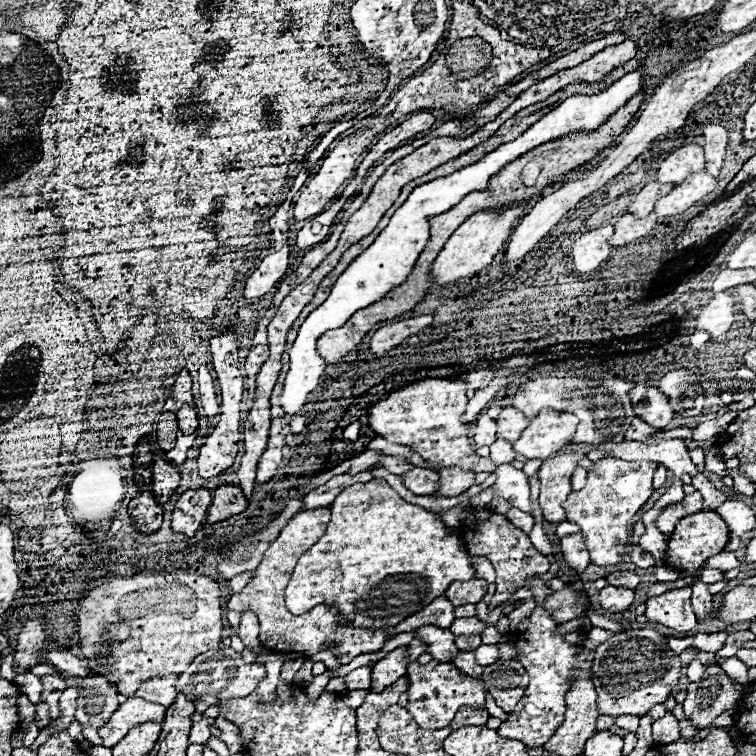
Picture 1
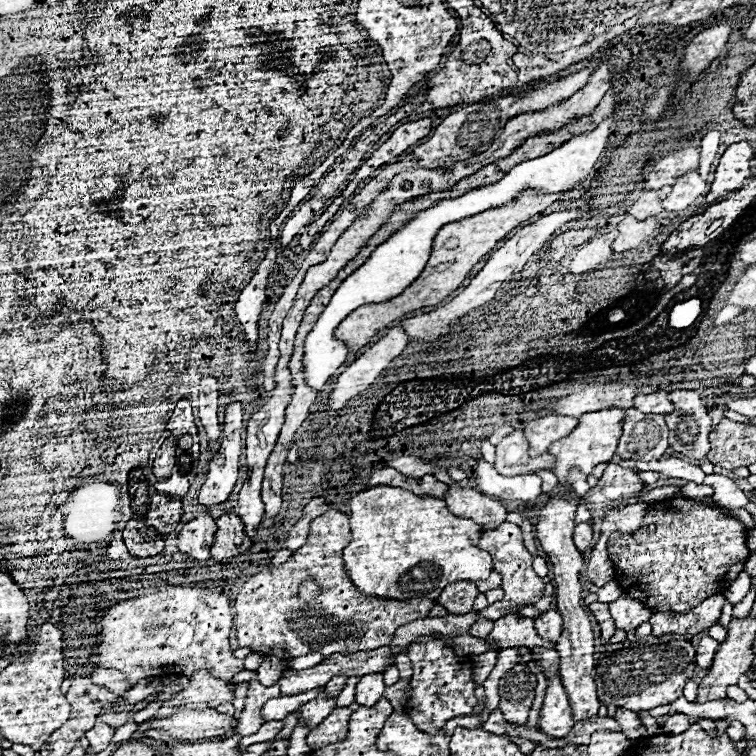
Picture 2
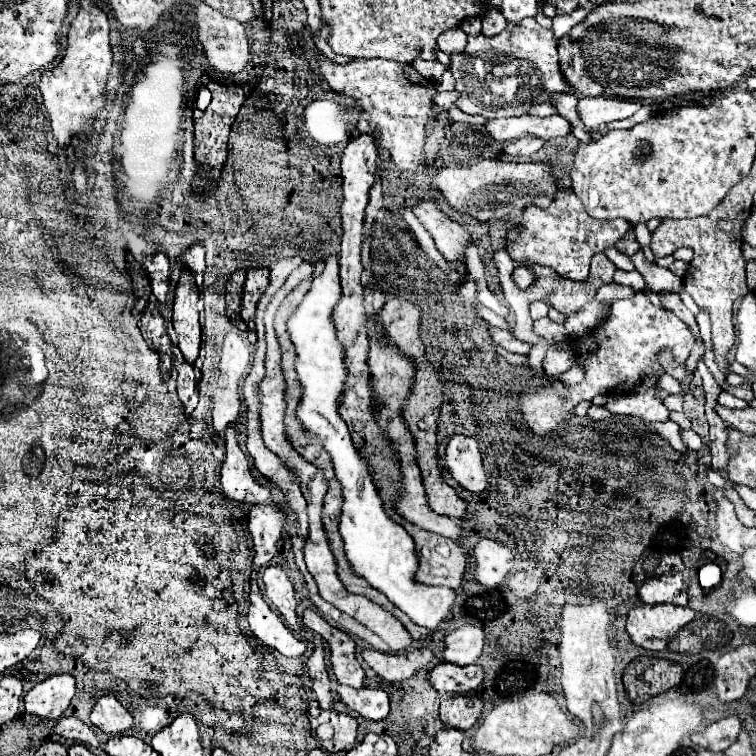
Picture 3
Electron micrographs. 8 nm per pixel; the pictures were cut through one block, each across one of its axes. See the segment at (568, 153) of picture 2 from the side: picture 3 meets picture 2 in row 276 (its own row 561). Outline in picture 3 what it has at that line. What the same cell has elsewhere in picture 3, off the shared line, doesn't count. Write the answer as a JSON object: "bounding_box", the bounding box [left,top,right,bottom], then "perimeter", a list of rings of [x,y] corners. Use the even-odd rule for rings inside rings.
{"bounding_box":[286,256,456,630],"perimeter":[[[332,256],[326,262],[324,272],[312,280],[312,288],[292,312],[286,322],[286,332],[296,348],[296,374],[302,388],[300,404],[296,418],[300,420],[308,438],[318,438],[322,448],[332,460],[334,474],[342,484],[342,514],[340,514],[340,536],[344,542],[344,554],[352,572],[364,578],[374,590],[382,592],[394,606],[410,616],[412,622],[428,630],[436,630],[450,614],[450,608],[456,598],[452,588],[430,588],[414,582],[414,572],[418,570],[418,554],[414,550],[414,540],[400,526],[394,524],[384,508],[382,500],[370,480],[370,472],[362,462],[362,452],[354,448],[346,422],[338,416],[338,396],[342,396],[342,384],[346,380],[344,352],[334,336],[332,326],[332,308],[340,300],[340,276],[338,276],[338,258]]]}

